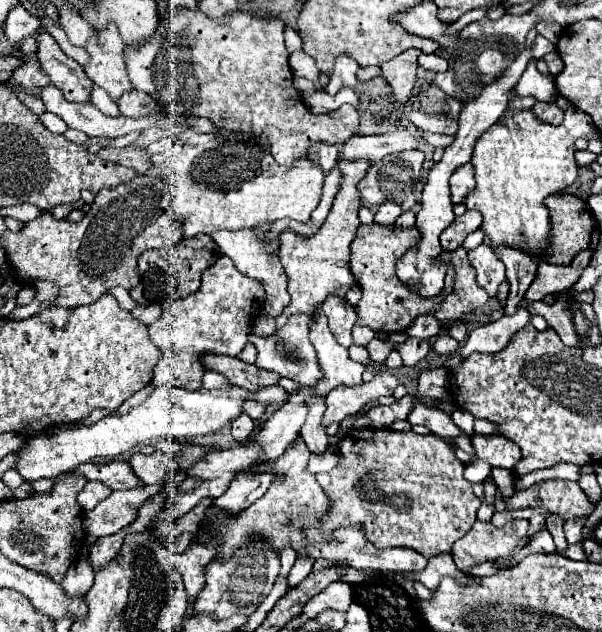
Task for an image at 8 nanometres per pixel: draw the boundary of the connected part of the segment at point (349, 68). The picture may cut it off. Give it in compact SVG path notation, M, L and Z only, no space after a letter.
M346 56L338 58L336 68L334 68L334 74L330 76L330 84L326 86L326 92L328 92L328 94L338 94L340 88L344 88L344 86L356 88L358 82L360 82L358 76L356 76L358 68L360 68L360 66L358 66L352 58L346 58Z

